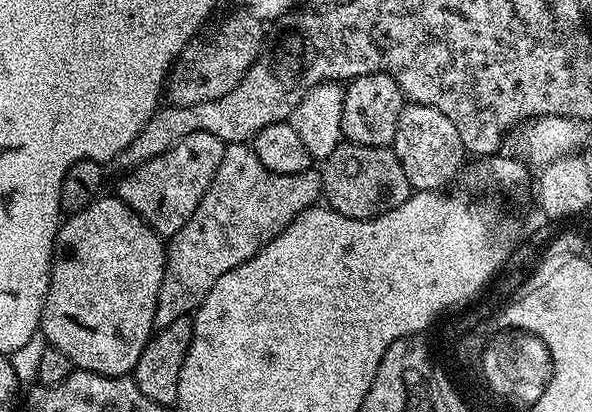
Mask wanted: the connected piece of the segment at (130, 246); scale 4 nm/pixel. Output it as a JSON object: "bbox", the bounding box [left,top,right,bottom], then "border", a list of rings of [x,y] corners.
{"bbox":[40,195,165,377],"border":[[[101,195],[90,207],[71,214],[56,231],[48,293],[40,316],[42,336],[49,346],[72,360],[77,370],[103,377],[131,374],[138,355],[152,337],[156,325],[158,291],[164,278],[165,242],[115,195]]]}

